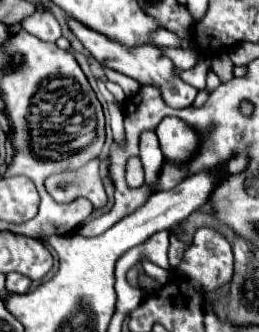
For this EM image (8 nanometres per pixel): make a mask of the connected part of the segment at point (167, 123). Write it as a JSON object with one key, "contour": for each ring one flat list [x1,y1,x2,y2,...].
{"contour":[[165,117,155,133,159,137,163,155,175,163,189,161,195,153,195,147,199,145,197,133,177,117]]}

